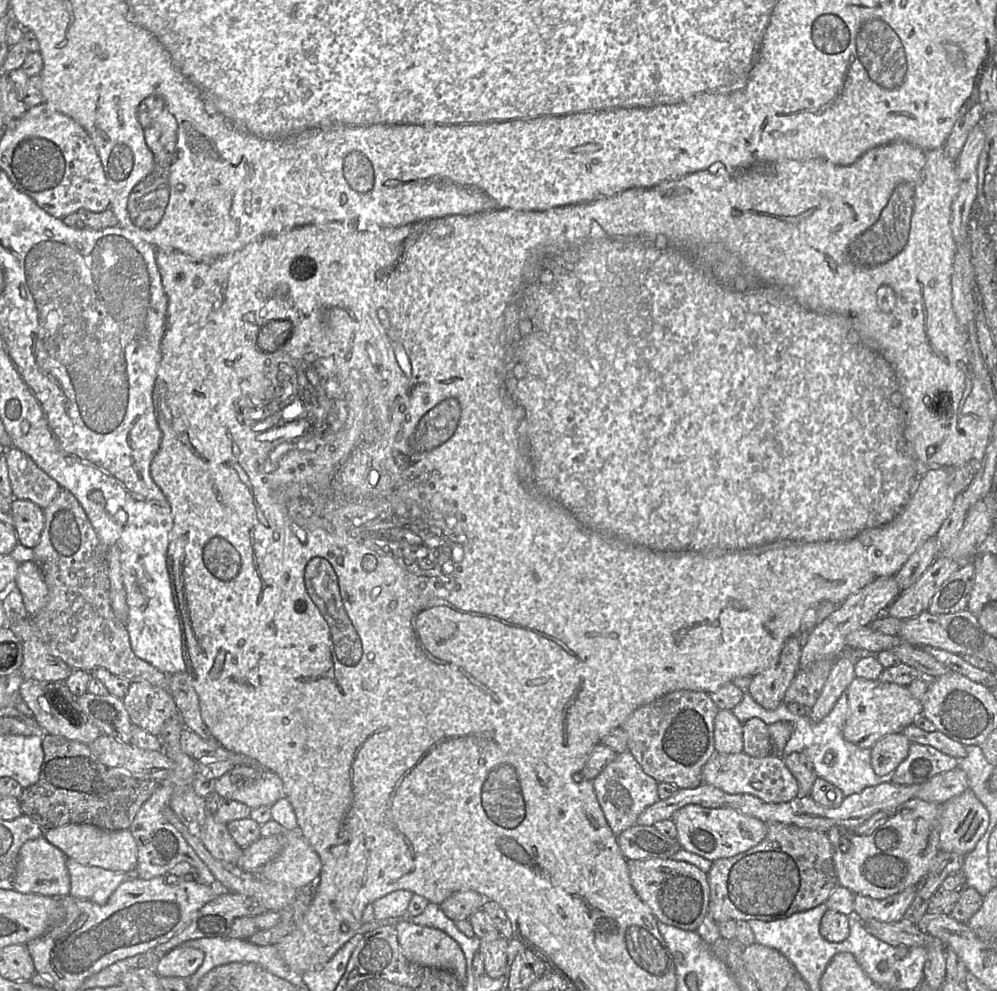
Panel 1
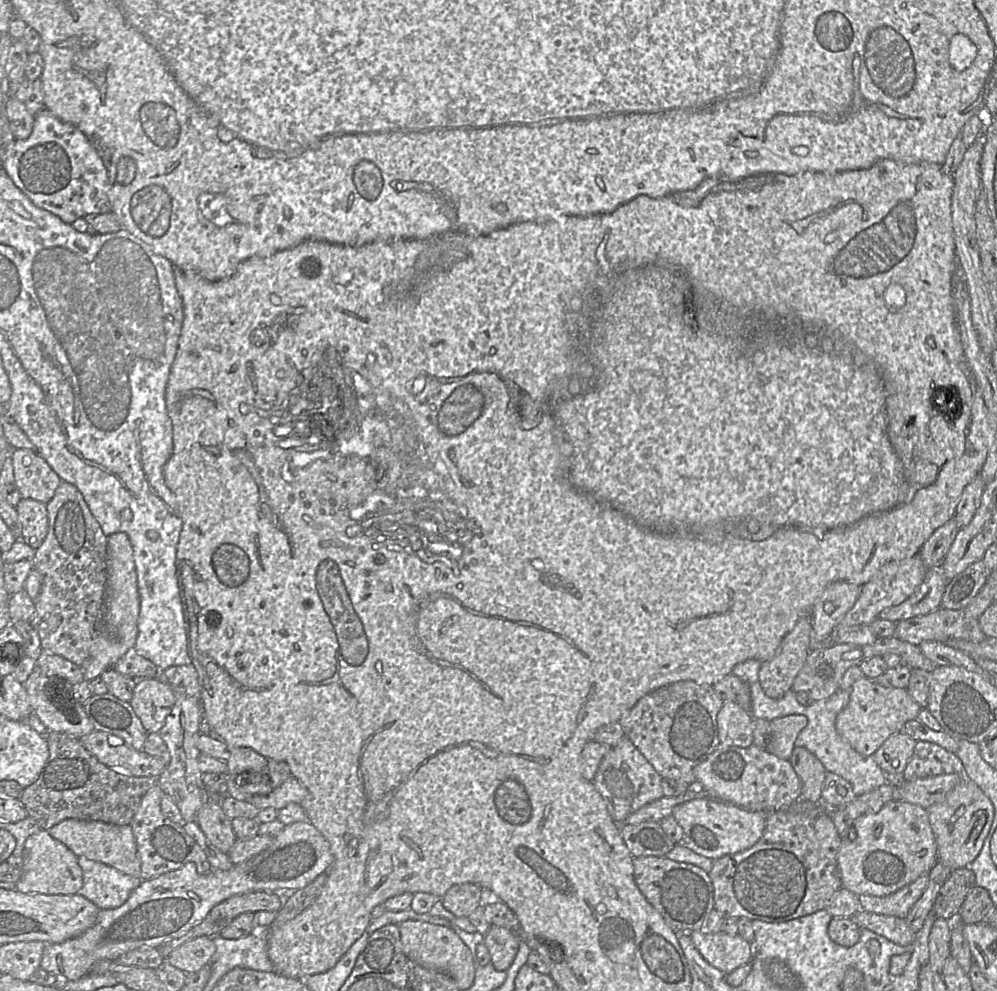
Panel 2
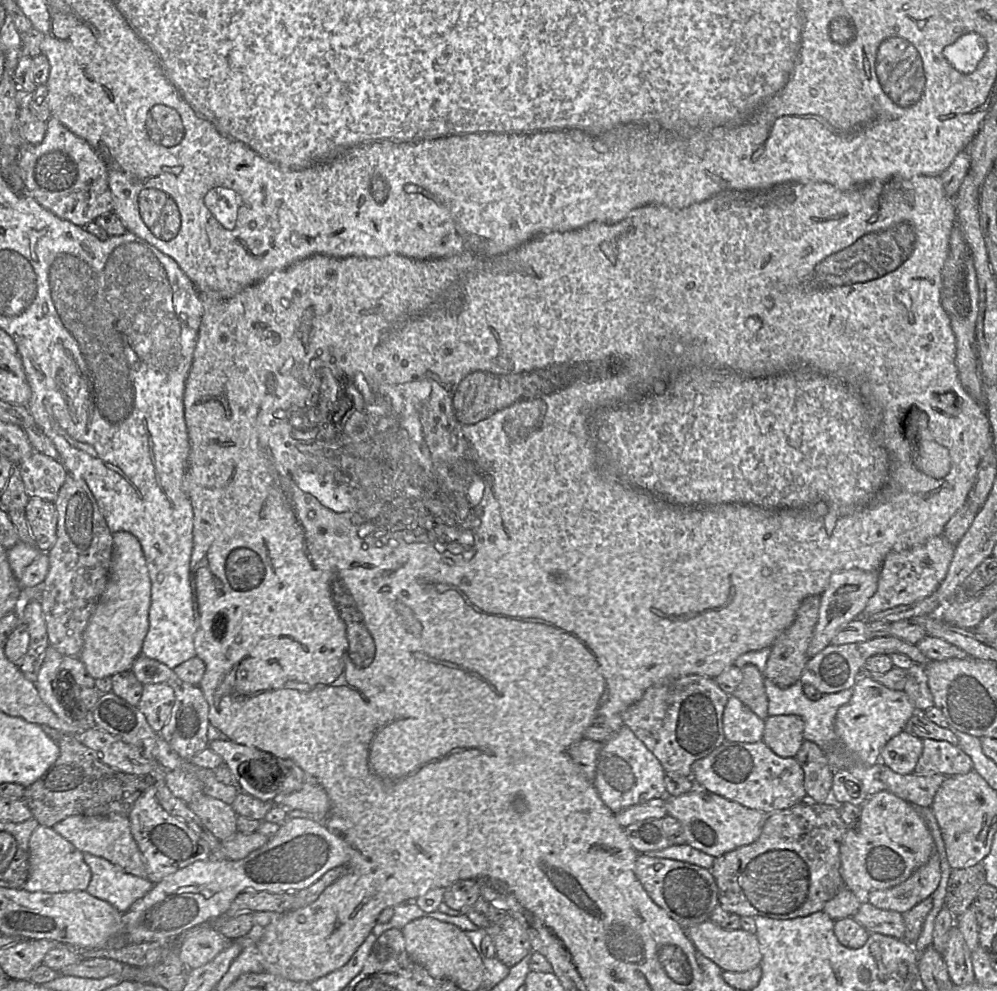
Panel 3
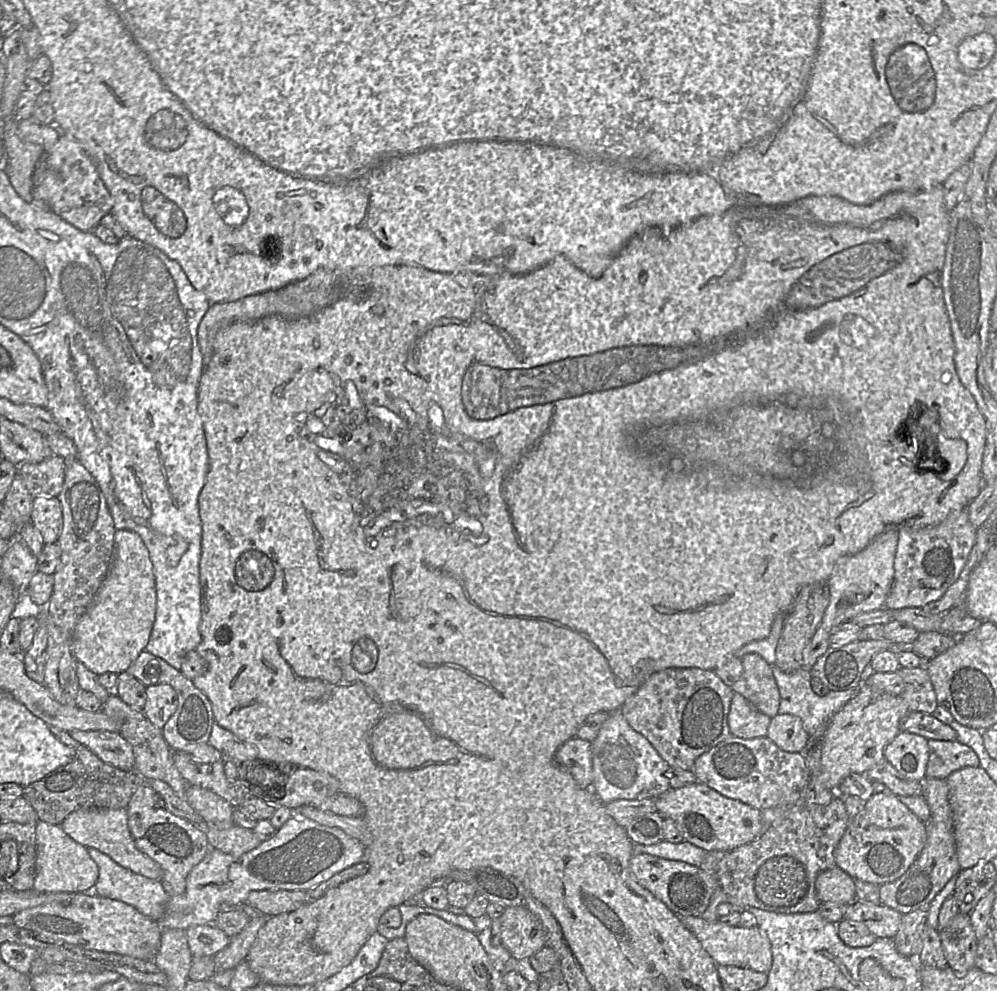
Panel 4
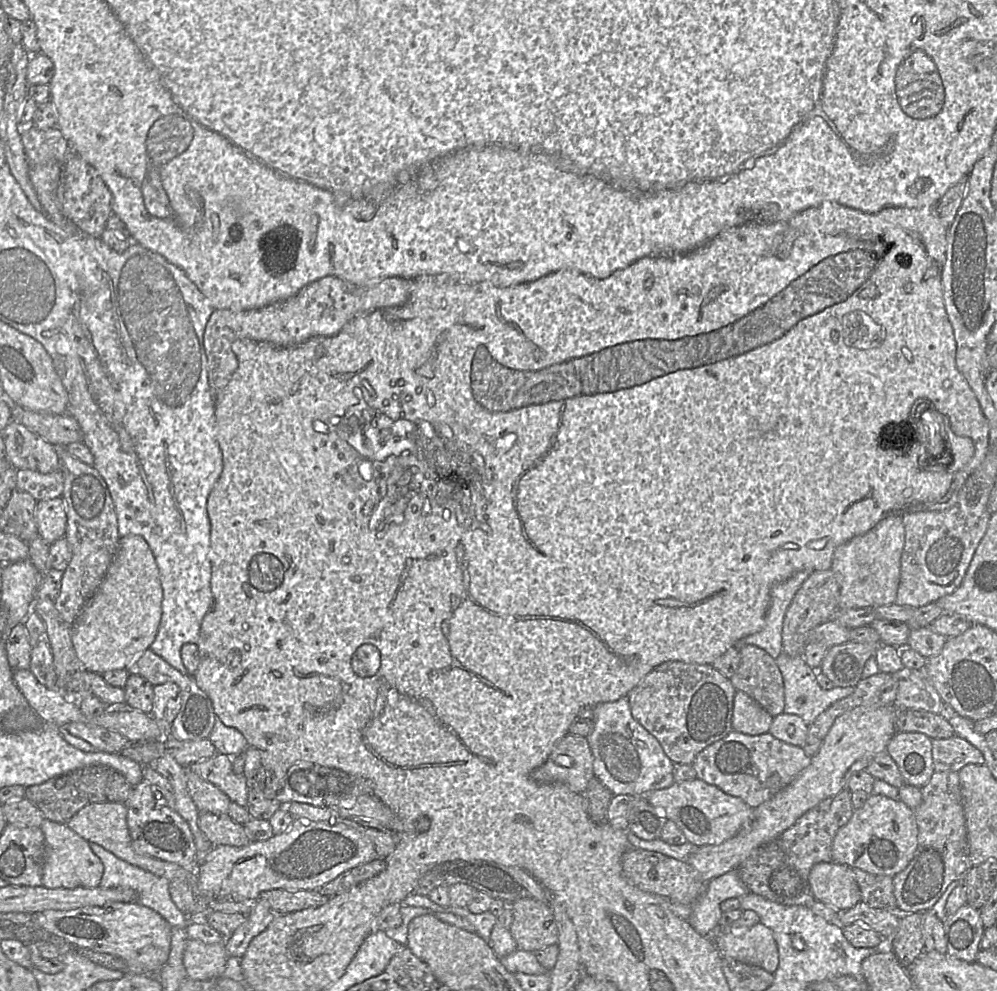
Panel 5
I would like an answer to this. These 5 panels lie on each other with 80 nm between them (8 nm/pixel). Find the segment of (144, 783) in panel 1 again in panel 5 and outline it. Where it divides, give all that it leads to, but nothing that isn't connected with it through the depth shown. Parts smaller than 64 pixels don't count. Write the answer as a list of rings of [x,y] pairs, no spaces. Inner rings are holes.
[[[89,765],[27,787],[24,798],[33,803],[46,820],[67,824],[78,811],[88,805],[106,802],[126,803],[132,791],[133,787],[118,771],[103,765]]]

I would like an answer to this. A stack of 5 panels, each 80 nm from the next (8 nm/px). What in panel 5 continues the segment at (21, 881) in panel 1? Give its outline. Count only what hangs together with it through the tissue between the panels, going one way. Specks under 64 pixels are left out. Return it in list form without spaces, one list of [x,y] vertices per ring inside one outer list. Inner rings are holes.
[[[44,819],[40,829],[45,837],[45,863],[41,886],[49,889],[95,888],[99,886],[104,866],[100,858],[92,851],[88,841],[66,824]]]

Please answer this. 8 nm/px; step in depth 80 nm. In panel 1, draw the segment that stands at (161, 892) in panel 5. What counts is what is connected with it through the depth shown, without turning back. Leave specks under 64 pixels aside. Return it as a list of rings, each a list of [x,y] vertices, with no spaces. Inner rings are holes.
[[[67,858],[70,875],[69,895],[105,904],[117,887],[129,877],[124,872],[115,872],[97,866],[86,866]]]

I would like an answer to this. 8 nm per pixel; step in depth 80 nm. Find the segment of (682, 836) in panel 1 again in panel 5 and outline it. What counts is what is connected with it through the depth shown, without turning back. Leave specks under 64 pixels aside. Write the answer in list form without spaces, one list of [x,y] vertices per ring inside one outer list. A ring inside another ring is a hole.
[[[698,778],[674,782],[668,788],[651,791],[645,795],[645,799],[653,807],[660,808],[664,816],[683,832],[687,842],[696,846],[719,845],[734,837],[754,817],[754,809],[742,799],[728,795]]]

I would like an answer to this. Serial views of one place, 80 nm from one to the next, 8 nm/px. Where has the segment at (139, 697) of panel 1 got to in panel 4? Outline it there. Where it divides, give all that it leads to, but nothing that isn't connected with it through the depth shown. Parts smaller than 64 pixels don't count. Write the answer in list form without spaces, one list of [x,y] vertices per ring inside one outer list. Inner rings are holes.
[[[168,684],[148,686],[145,692],[146,702],[142,712],[156,728],[162,729],[177,709],[177,694]]]

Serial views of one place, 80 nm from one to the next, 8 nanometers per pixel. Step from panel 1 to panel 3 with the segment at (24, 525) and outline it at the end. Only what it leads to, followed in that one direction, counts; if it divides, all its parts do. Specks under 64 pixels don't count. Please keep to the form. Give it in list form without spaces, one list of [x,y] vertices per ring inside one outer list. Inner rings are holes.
[[[29,498],[24,509],[34,546],[40,552],[47,552],[57,538],[57,510],[54,502],[41,498]]]

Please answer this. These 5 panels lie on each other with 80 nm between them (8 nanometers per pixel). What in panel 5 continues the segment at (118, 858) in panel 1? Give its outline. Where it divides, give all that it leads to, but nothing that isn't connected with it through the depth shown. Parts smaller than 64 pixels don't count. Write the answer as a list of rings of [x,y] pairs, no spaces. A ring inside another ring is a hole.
[[[106,802],[88,805],[78,811],[66,824],[71,830],[89,843],[96,843],[118,858],[147,870],[159,877],[185,879],[195,889],[195,873],[186,871],[176,863],[138,854],[132,846],[132,840],[127,826],[127,808],[125,803]]]

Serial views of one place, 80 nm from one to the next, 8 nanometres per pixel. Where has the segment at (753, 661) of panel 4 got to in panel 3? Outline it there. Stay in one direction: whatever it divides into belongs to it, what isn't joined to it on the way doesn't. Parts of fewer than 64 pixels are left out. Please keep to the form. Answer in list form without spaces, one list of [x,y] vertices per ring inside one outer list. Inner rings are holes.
[[[748,664],[742,668],[742,681],[733,695],[754,714],[766,720],[769,715],[764,681],[764,674],[756,666]]]

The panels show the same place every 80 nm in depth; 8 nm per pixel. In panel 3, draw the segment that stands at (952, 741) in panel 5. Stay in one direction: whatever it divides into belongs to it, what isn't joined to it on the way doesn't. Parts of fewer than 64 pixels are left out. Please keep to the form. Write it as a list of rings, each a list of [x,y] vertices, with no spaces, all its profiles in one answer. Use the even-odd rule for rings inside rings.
[[[922,739],[922,743],[923,750],[913,774],[949,777],[973,770],[971,758],[958,745],[934,739]]]

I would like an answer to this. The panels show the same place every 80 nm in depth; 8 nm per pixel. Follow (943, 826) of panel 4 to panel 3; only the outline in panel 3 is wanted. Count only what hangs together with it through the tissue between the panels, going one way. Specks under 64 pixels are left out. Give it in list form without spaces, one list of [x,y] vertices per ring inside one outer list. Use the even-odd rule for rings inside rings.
[[[933,853],[931,858],[902,883],[881,890],[872,890],[864,900],[883,910],[906,913],[919,902],[932,896],[941,880],[941,859]]]

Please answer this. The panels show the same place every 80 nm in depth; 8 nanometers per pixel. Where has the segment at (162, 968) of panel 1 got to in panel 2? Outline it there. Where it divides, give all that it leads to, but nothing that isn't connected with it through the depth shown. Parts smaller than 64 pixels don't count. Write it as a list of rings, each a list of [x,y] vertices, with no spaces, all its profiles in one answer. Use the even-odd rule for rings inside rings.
[[[199,936],[173,950],[165,961],[186,974],[191,974],[208,965],[215,951],[216,945],[212,937]]]

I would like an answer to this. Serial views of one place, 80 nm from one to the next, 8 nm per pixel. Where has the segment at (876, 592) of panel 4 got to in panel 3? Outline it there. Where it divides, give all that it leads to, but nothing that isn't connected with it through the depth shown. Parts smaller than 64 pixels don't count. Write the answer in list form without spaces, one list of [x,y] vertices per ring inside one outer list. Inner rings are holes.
[[[861,569],[838,571],[830,577],[826,590],[820,595],[818,619],[808,645],[809,658],[829,645],[841,626],[863,614],[868,600],[877,590],[878,578],[879,570]]]

